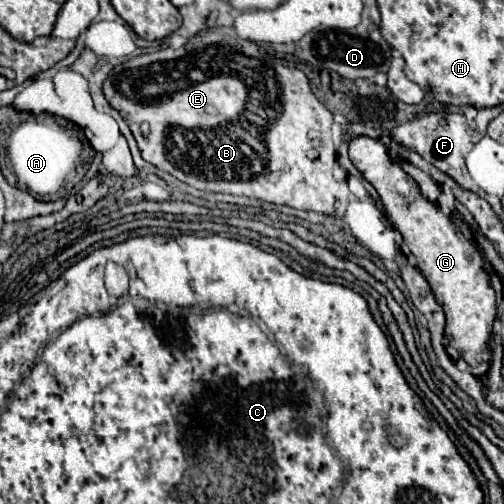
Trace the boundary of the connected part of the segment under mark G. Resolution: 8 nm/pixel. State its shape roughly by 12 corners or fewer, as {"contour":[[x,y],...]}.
{"contour":[[380,140],[348,156],[376,188],[468,366],[490,358],[496,296],[480,250]]}

